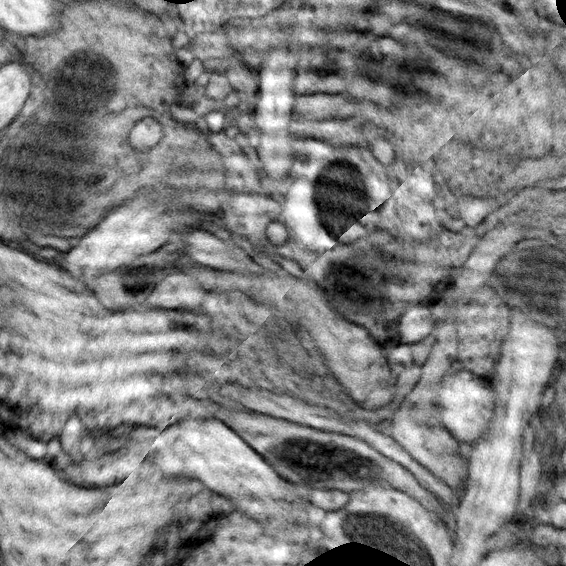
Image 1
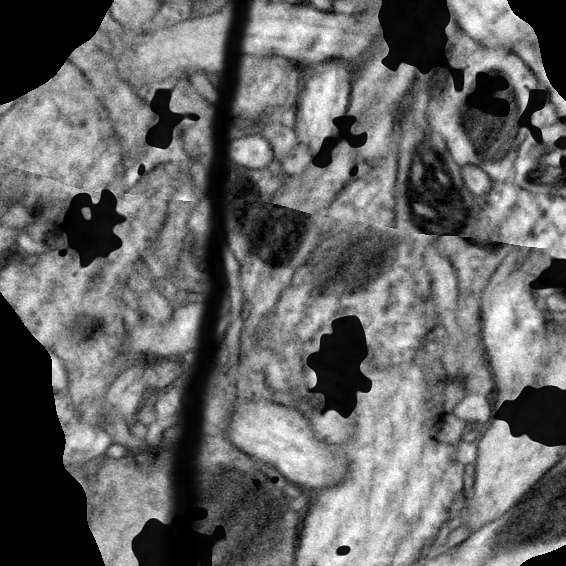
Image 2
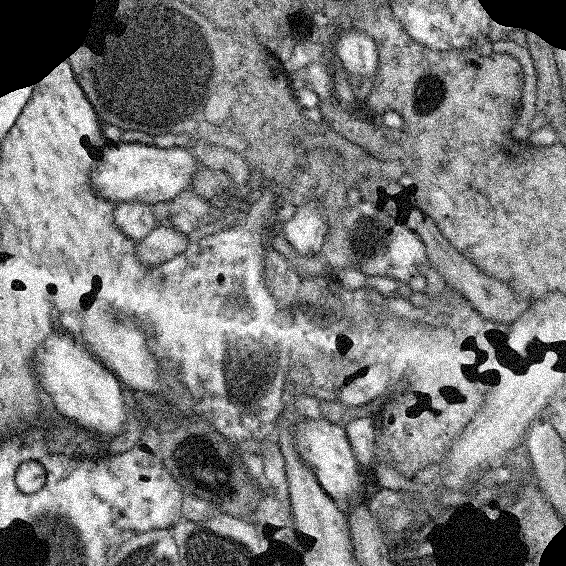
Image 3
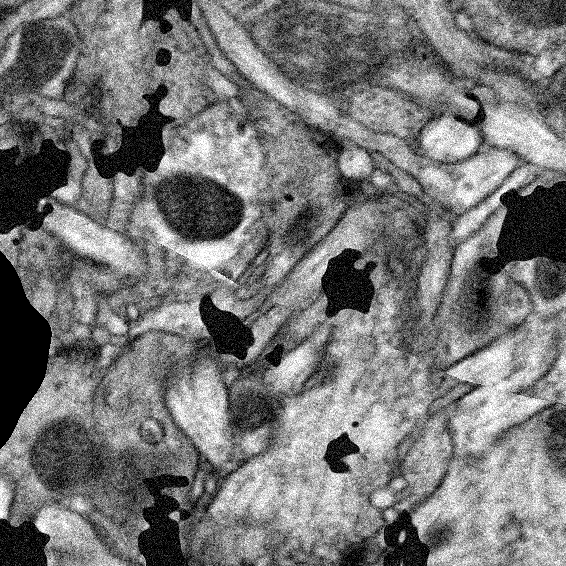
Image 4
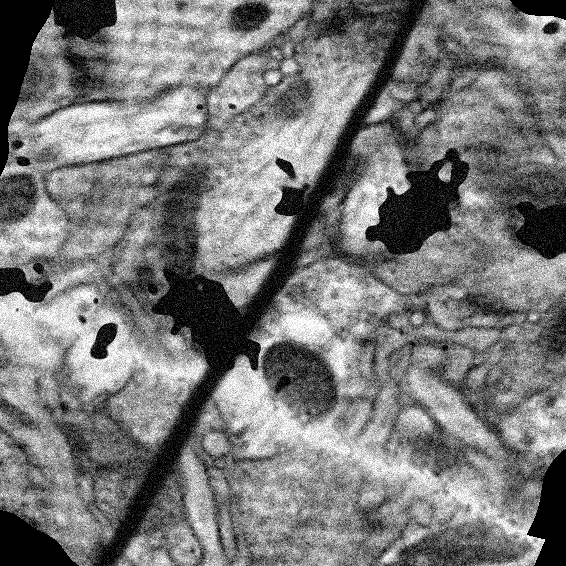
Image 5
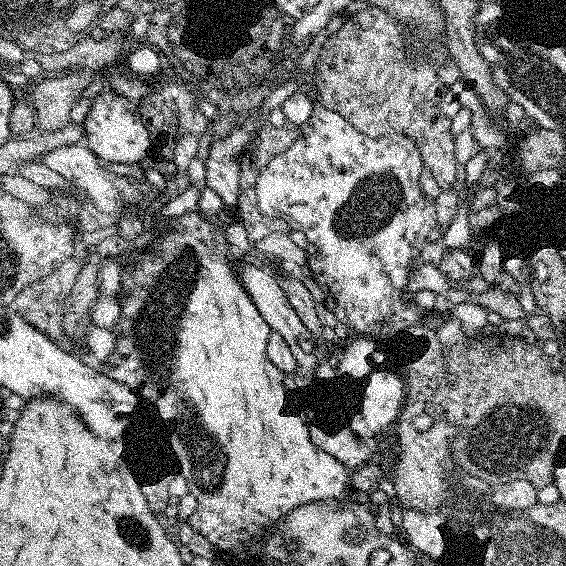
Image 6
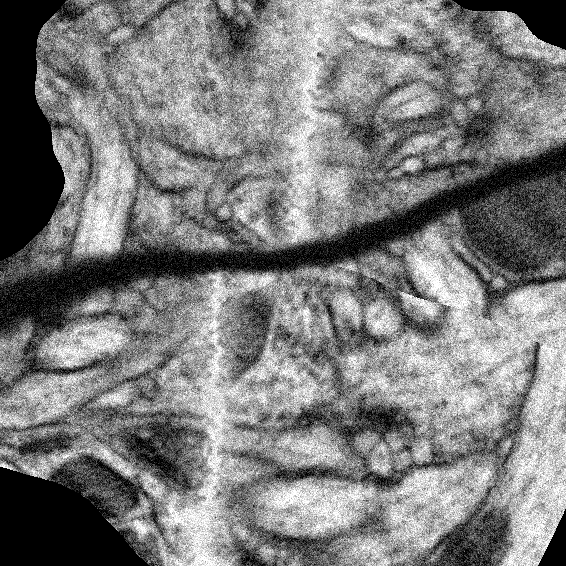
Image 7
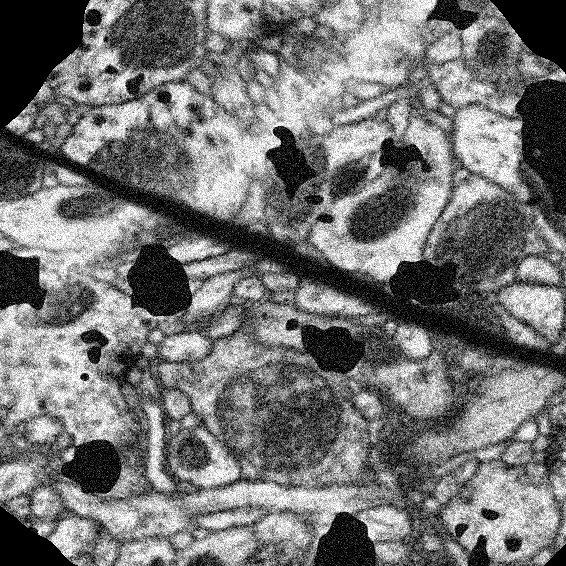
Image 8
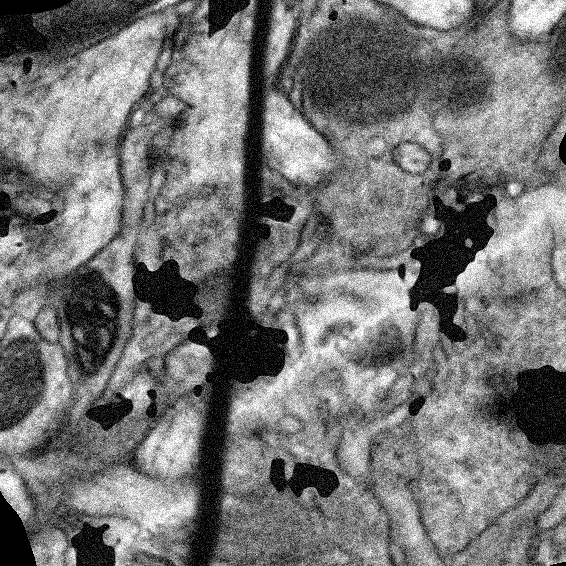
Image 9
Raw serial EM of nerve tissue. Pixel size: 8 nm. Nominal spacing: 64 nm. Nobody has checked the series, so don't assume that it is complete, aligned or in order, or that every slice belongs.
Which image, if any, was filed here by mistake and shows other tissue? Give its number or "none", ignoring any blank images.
8

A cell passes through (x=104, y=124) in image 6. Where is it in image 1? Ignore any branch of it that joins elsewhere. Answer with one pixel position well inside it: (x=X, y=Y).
(x=465, y=404)

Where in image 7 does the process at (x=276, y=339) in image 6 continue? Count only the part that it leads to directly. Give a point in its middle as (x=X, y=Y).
(x=346, y=310)

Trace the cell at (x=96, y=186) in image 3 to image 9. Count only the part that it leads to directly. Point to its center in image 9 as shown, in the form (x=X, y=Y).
(x=299, y=153)

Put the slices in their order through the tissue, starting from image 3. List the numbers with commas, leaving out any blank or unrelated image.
3, 7, 2, 9, 1, 4, 5, 6

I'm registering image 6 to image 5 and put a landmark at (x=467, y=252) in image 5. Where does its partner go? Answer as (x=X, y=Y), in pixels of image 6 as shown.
(x=463, y=382)

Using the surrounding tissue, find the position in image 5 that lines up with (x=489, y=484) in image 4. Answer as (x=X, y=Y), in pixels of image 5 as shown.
(x=189, y=47)

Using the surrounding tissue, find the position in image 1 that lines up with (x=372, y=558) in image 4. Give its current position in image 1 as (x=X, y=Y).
(x=9, y=438)

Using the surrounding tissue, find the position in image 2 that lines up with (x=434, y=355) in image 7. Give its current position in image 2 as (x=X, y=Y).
(x=378, y=473)

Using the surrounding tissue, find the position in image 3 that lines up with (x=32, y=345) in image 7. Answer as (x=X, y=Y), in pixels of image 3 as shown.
(x=366, y=503)

